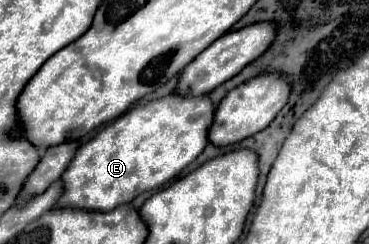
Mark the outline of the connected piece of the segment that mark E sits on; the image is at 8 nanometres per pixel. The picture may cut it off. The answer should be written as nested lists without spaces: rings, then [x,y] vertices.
[[[174,92],[174,94],[168,94],[160,100],[130,108],[120,118],[100,126],[98,132],[90,140],[84,140],[80,144],[74,160],[70,162],[66,172],[62,174],[64,194],[58,200],[56,208],[72,206],[72,208],[90,208],[90,210],[108,212],[110,208],[132,202],[142,192],[154,190],[154,188],[170,182],[192,160],[196,160],[196,156],[208,144],[208,130],[214,122],[214,114],[216,114],[216,108],[214,108],[208,94],[190,98],[190,96],[182,96],[182,94]]]

